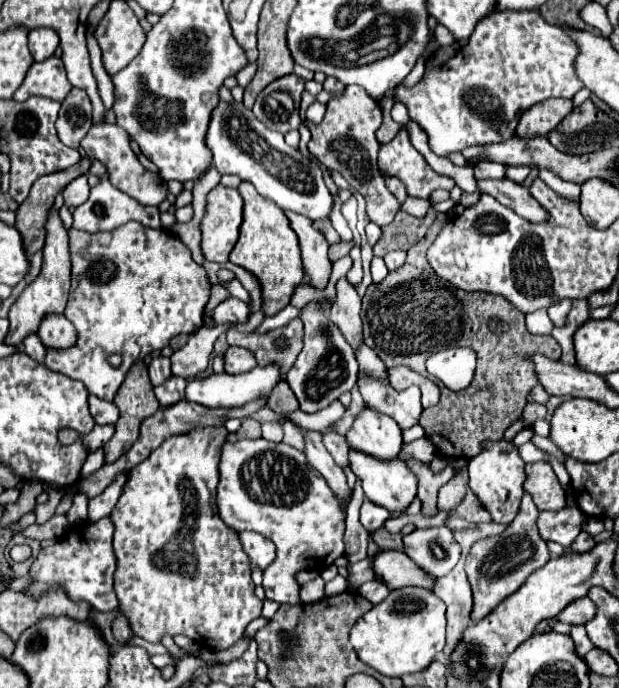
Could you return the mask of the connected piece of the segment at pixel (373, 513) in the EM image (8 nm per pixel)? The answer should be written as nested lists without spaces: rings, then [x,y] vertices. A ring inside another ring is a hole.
[[[364,499],[362,509],[360,509],[360,523],[362,523],[370,533],[374,533],[374,531],[378,531],[380,527],[384,527],[384,521],[386,521],[388,517],[390,517],[390,513],[388,513],[384,507],[380,507],[380,505]]]

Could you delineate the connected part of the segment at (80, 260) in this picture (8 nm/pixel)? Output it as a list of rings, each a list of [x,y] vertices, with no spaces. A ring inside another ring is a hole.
[[[136,221],[110,233],[84,233],[70,229],[70,255],[72,279],[76,285],[70,291],[72,297],[68,299],[64,315],[74,323],[78,339],[68,349],[46,349],[44,365],[52,371],[84,381],[88,393],[112,401],[136,359],[160,351],[172,337],[194,333],[204,323],[202,309],[208,303],[210,281],[204,267],[192,259],[190,249],[178,237],[164,229],[148,229]],[[110,355],[122,355],[122,365],[112,367],[108,363]]]

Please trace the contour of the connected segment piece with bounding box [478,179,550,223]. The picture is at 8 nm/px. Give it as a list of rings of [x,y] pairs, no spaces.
[[[484,179],[484,181],[478,181],[478,185],[480,185],[482,193],[488,193],[488,195],[496,197],[500,203],[508,205],[520,217],[524,217],[524,219],[528,219],[532,223],[548,221],[550,213],[538,201],[534,201],[528,187],[516,185],[510,179],[502,179],[502,181],[492,181],[492,179],[486,181]]]

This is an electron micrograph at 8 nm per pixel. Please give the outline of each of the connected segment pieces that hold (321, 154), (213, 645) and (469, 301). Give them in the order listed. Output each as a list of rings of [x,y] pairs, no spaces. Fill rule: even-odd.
[[[348,85],[342,95],[332,97],[326,103],[326,115],[324,115],[322,125],[318,127],[308,125],[312,133],[308,151],[324,167],[340,171],[350,183],[350,187],[362,193],[362,197],[366,199],[366,211],[368,211],[370,221],[382,227],[382,225],[388,225],[396,217],[396,213],[400,211],[400,201],[388,191],[384,177],[378,169],[380,143],[376,139],[376,129],[380,127],[380,123],[382,123],[380,103],[368,97],[368,93],[364,93],[364,89],[360,89],[358,85]]]
[[[224,425],[198,427],[188,433],[168,437],[146,461],[128,473],[124,493],[110,515],[116,527],[114,553],[118,567],[114,573],[114,591],[120,601],[120,611],[130,621],[132,631],[150,643],[160,643],[164,635],[186,635],[200,643],[200,647],[222,651],[232,647],[244,635],[246,627],[262,615],[262,601],[254,595],[248,557],[244,557],[244,551],[240,549],[238,533],[224,525],[214,505],[220,451],[226,437],[228,431]],[[188,517],[192,517],[194,523],[186,531],[192,553],[186,555],[184,561],[174,555],[162,555],[164,545],[172,543],[182,533]]]
[[[440,213],[424,239],[408,249],[406,263],[400,269],[390,271],[382,283],[372,283],[366,289],[360,319],[364,325],[364,343],[376,351],[386,367],[406,365],[428,377],[428,371],[424,369],[428,353],[430,349],[442,347],[444,339],[454,345],[468,345],[476,351],[478,365],[472,383],[458,393],[448,391],[444,383],[438,385],[438,405],[424,409],[420,417],[426,437],[442,455],[470,459],[484,449],[486,441],[500,441],[504,431],[520,419],[530,389],[538,385],[532,355],[542,353],[558,361],[560,345],[552,335],[532,335],[526,329],[526,315],[508,299],[484,291],[462,291],[436,275],[428,265],[426,249],[434,243],[446,223],[446,213]],[[452,311],[460,311],[458,333],[454,335]]]

